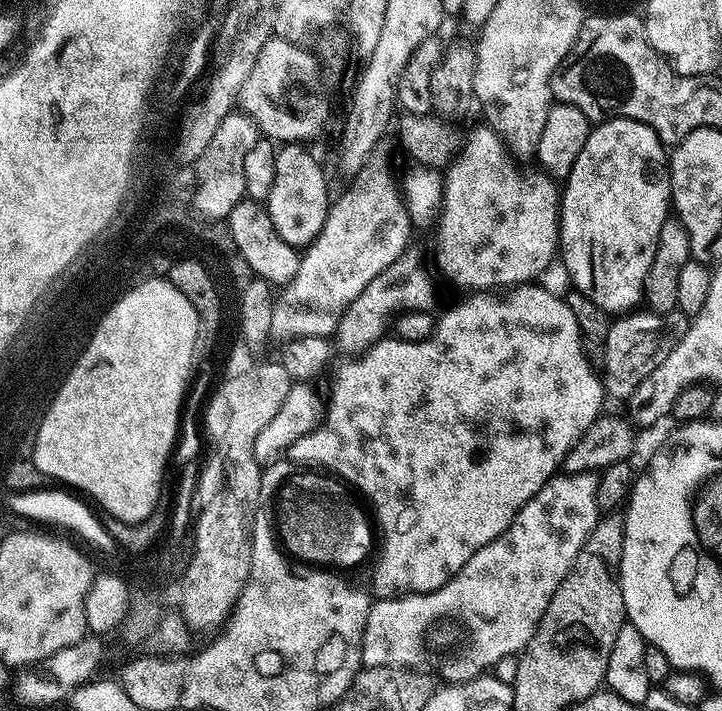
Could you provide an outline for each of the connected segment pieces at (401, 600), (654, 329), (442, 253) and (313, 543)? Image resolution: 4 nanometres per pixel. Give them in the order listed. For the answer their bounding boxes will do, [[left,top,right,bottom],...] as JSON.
[[363,472,599,684],[602,310,690,402],[434,126,561,293],[276,470,374,569]]

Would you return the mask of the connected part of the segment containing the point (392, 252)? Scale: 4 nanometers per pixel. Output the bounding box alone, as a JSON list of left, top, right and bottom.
[272,154,414,338]

